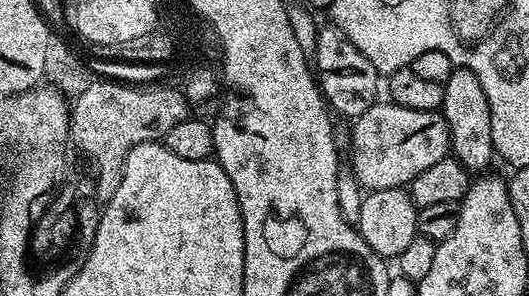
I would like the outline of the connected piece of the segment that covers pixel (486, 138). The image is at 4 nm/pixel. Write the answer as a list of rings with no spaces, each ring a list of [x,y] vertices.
[[[455,67],[444,84],[444,102],[440,111],[448,122],[451,153],[466,167],[467,172],[485,173],[489,169],[486,167],[496,160],[492,142],[492,110],[488,106],[488,97],[484,95],[484,86],[480,86],[480,78],[476,78],[472,70]]]

